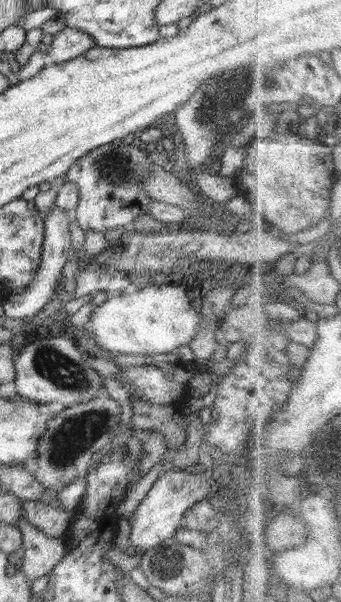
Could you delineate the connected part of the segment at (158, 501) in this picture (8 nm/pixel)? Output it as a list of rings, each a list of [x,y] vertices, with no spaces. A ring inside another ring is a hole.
[[[177,467],[161,476],[154,482],[148,494],[136,511],[132,514],[134,521],[131,525],[130,540],[132,547],[138,548],[139,554],[144,554],[149,548],[162,544],[165,540],[175,536],[176,531],[181,528],[184,514],[194,504],[209,499],[218,487],[213,479],[212,472],[192,472],[179,470]]]

